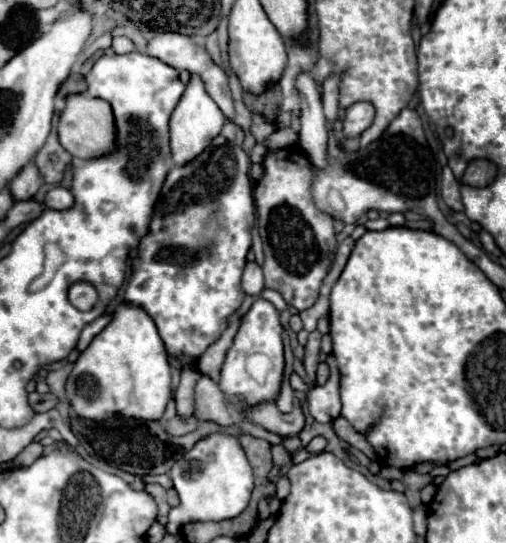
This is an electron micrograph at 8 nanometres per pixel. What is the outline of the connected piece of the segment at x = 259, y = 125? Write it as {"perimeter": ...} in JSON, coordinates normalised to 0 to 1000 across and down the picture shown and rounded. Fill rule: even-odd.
{"perimeter":[[[500,212],[500,234],[496,234],[496,241],[500,241],[508,263],[520,263],[543,238],[547,234],[536,230],[536,227],[528,227],[520,212]]]}

